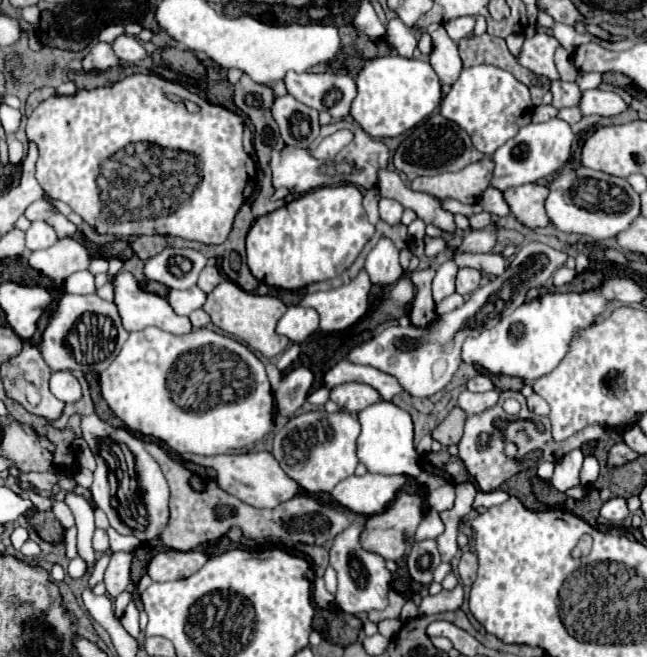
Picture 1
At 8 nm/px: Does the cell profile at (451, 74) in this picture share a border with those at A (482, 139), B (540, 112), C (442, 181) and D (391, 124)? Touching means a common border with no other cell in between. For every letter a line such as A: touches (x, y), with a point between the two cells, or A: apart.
A: touches (457, 78)
B: apart
C: apart
D: touches (434, 71)

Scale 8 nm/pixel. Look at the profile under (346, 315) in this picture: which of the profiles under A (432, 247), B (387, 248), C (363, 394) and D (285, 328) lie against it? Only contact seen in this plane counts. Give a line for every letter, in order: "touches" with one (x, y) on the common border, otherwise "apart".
A: apart
B: touches (368, 276)
C: apart
D: touches (314, 310)

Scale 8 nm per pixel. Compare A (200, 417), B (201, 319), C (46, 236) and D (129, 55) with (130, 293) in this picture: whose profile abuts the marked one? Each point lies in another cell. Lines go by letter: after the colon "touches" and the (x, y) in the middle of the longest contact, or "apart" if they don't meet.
A: touches (162, 330)
B: touches (190, 322)
C: apart
D: apart

